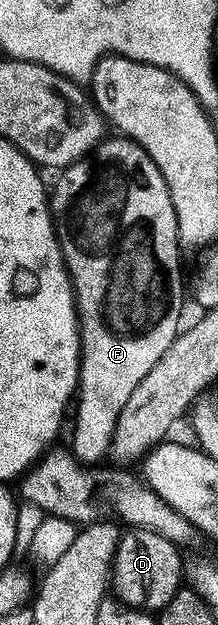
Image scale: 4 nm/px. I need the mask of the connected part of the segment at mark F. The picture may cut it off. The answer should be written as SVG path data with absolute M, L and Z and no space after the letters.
M124 135L106 136L89 156L60 170L58 177L61 178L51 185L49 212L53 215L53 229L57 232L57 242L65 260L65 270L69 272L69 282L73 285L73 297L77 301L77 327L81 331L81 370L77 376L77 392L75 394L77 418L73 421L71 452L83 466L93 467L96 466L96 461L107 457L109 444L113 441L115 423L119 419L123 407L127 407L127 399L131 399L131 395L135 392L135 387L139 387L143 375L147 375L147 371L151 371L151 367L155 367L155 363L159 363L159 359L163 359L167 347L171 347L171 343L177 338L179 330L182 328L181 308L185 305L185 297L187 301L187 281L181 278L183 246L177 236L177 216L167 183L163 179L159 167L155 167L151 155L147 155L147 151L143 151L143 147L139 147L139 143L135 143L131 138Z

